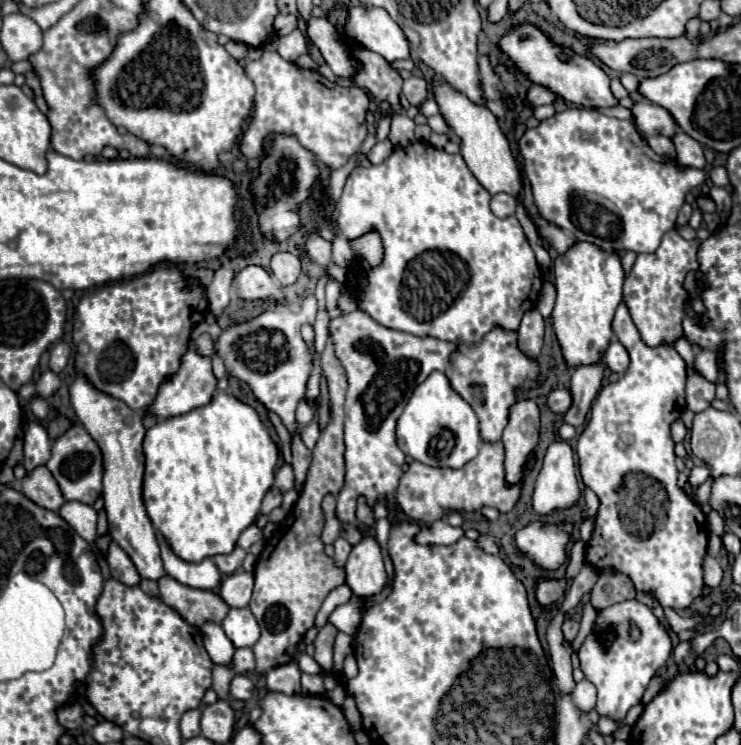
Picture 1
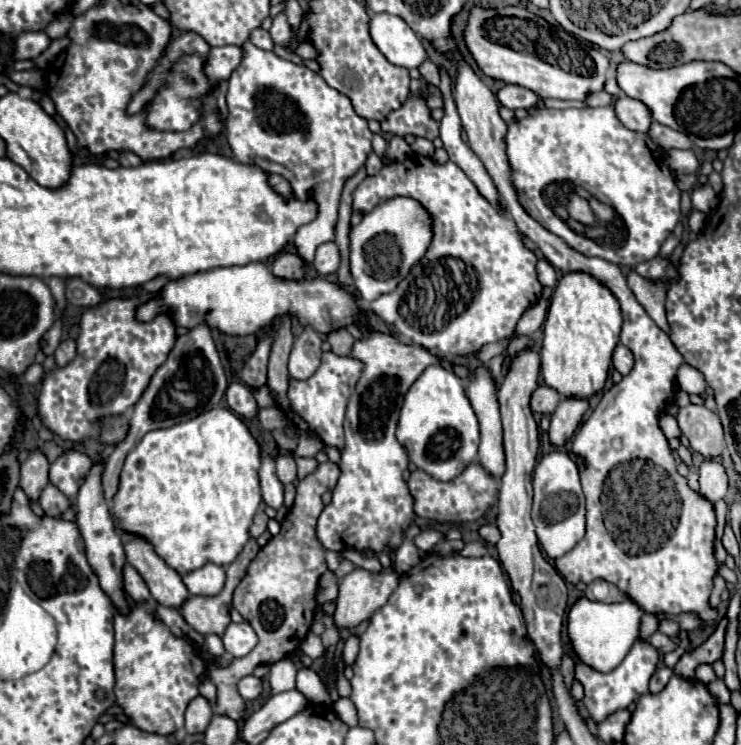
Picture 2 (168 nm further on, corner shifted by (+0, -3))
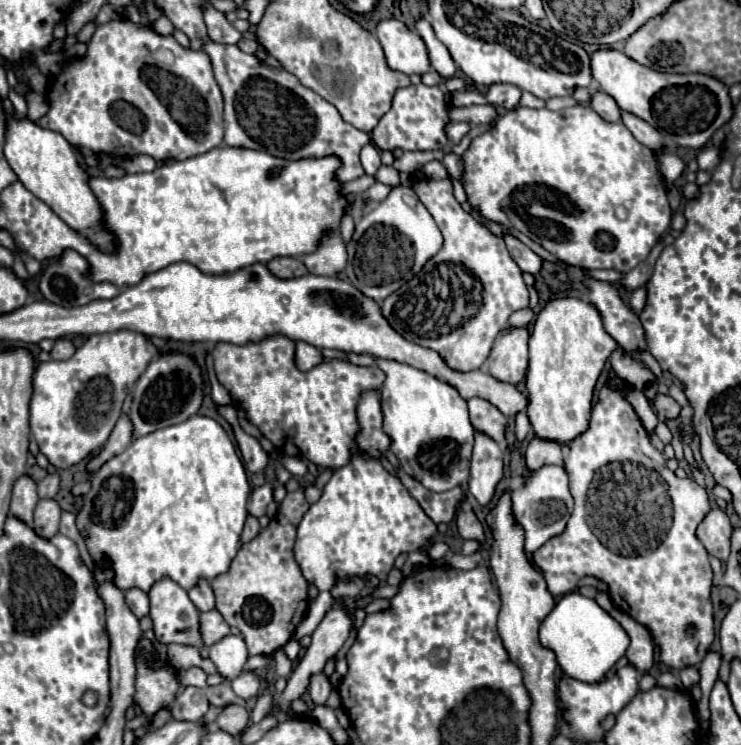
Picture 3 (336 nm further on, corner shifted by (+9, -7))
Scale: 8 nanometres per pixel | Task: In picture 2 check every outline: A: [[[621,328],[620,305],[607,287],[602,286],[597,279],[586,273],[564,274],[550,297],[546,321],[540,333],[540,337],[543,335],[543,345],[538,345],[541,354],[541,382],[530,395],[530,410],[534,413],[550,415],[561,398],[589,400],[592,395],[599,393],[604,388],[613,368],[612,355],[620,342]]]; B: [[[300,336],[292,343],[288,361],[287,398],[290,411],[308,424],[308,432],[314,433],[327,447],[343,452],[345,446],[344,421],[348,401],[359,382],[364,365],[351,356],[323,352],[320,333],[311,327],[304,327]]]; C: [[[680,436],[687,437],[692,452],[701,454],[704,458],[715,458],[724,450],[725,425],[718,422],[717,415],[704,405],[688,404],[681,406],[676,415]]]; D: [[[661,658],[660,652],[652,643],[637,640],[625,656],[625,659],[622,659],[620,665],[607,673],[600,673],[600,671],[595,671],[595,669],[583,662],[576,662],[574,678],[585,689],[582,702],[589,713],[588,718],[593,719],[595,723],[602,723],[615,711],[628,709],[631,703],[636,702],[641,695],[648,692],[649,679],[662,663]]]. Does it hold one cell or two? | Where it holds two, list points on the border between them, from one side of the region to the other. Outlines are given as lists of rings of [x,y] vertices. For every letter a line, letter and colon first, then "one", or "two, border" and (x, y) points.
A: two, border (540, 382), (550, 386), (561, 397)
B: two, border (323, 352), (317, 368), (307, 378), (298, 379), (290, 377)
C: one
D: one

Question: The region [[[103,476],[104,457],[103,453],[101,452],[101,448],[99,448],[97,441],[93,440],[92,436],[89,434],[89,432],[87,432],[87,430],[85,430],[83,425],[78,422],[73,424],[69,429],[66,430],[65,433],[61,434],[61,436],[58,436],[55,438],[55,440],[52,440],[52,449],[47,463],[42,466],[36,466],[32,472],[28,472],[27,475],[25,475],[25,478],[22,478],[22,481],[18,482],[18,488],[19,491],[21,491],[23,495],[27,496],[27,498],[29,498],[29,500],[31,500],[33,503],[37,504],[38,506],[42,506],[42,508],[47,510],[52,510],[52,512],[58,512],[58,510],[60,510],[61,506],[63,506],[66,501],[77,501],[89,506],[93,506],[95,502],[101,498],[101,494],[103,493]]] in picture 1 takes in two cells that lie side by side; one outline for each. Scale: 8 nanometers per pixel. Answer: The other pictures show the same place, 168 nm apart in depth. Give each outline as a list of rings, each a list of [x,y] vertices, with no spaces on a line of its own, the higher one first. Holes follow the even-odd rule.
[[[79,422],[52,440],[49,460],[45,464],[53,474],[65,501],[77,501],[93,506],[103,493],[104,457],[97,441]]]
[[[45,465],[36,466],[32,472],[28,472],[18,482],[18,488],[33,503],[52,512],[58,512],[66,502],[53,474]]]

